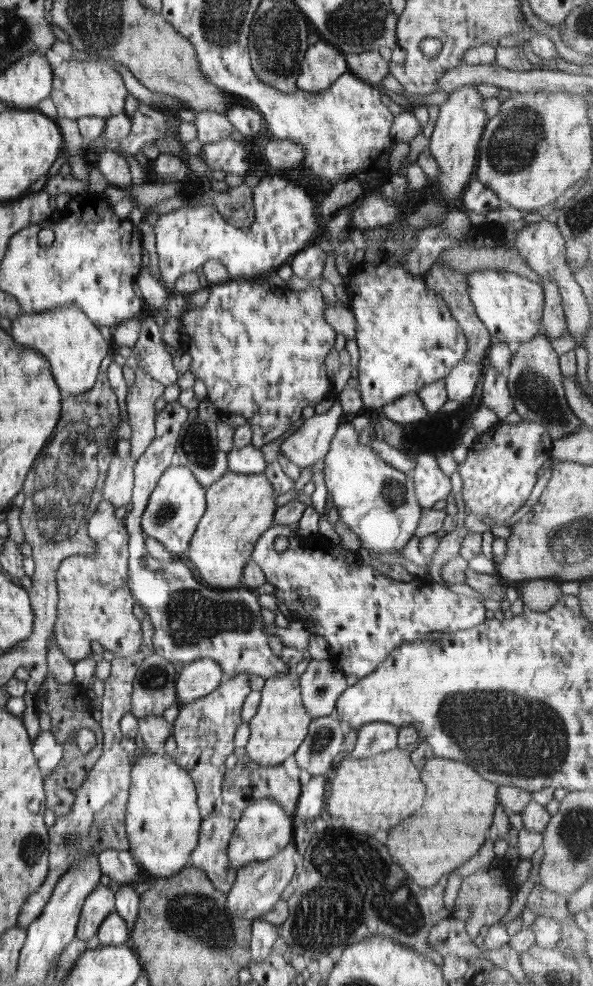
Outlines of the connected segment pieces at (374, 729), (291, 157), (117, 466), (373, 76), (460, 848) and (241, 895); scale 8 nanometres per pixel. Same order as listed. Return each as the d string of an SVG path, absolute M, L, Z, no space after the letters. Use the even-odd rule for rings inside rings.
M368 723L358 729L357 742L349 757L366 758L397 747L399 728L389 723Z
M273 138L262 149L264 149L262 150L262 156L257 158L264 158L272 169L287 170L299 167L305 155L305 148L290 140Z
M115 455L104 481L103 499L108 500L116 509L127 506L132 500L134 480L133 463Z
M380 51L347 55L345 59L350 72L360 78L360 80L372 85L380 83L390 72L390 62L380 55Z
M433 756L420 771L422 782L426 784L424 804L414 816L392 828L388 838L394 864L406 870L416 884L428 888L480 850L480 844L488 839L499 800L498 786L484 780L470 764ZM406 836L410 850L406 846Z
M290 841L284 849L263 862L250 862L237 870L232 888L226 893L226 905L232 915L251 920L261 918L280 899L280 895L295 875L294 854L297 852L296 841Z

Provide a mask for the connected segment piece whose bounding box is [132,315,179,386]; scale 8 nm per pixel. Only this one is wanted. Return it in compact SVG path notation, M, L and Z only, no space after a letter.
M141 317L140 336L133 346L132 354L137 359L138 367L161 384L167 386L177 382L179 377L172 365L173 357L162 341L160 328L154 317Z

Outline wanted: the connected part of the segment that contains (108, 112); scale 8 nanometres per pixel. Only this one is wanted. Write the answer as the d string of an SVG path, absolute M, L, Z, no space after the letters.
M108 60L62 61L52 73L54 73L54 82L50 97L58 110L56 118L77 121L78 118L83 117L99 117L105 120L125 113L125 101L129 92L124 85L122 75Z

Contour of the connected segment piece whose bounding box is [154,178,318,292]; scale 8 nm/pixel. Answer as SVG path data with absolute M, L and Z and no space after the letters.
M268 178L268 180L262 180L262 182L259 182L256 186L256 222L254 220L254 226L252 227L237 228L230 225L227 221L224 221L224 218L220 215L220 212L218 212L214 204L196 204L196 206L192 206L189 203L188 205L180 206L177 210L161 215L156 219L154 224L154 232L156 232L156 254L158 254L160 274L165 281L164 287L175 292L176 279L187 272L195 272L207 260L221 261L221 263L226 266L226 269L228 269L231 280L245 280L249 276L252 277L256 274L264 274L264 272L268 272L268 270L278 270L280 266L288 263L298 252L306 248L308 240L314 237L314 232L316 232L317 228L318 220L316 220L316 202L314 202L314 198L312 198L304 188L292 186L292 184L288 184L286 180L280 180L280 178Z

